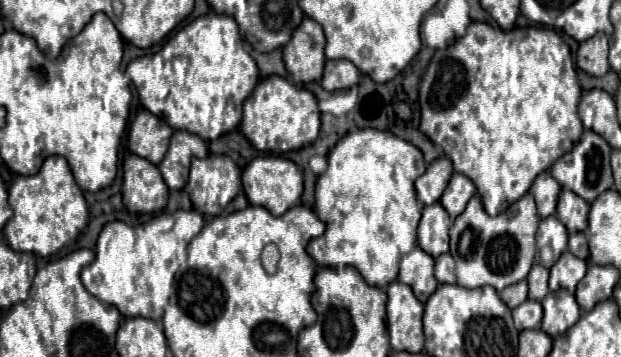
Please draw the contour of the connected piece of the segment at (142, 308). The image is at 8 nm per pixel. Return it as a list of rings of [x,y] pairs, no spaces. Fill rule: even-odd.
[[[196,209],[190,211],[174,211],[174,213],[160,213],[154,215],[150,221],[132,227],[126,225],[124,221],[110,221],[104,225],[104,229],[100,231],[98,243],[96,243],[96,259],[84,267],[82,271],[82,283],[88,289],[88,293],[96,295],[96,299],[110,303],[114,307],[118,307],[118,311],[124,317],[148,317],[148,319],[162,319],[164,315],[164,307],[170,303],[170,299],[174,297],[176,285],[180,283],[180,278],[188,271],[188,259],[192,253],[192,245],[196,235],[200,233],[200,229],[206,225],[206,219],[200,215]]]

